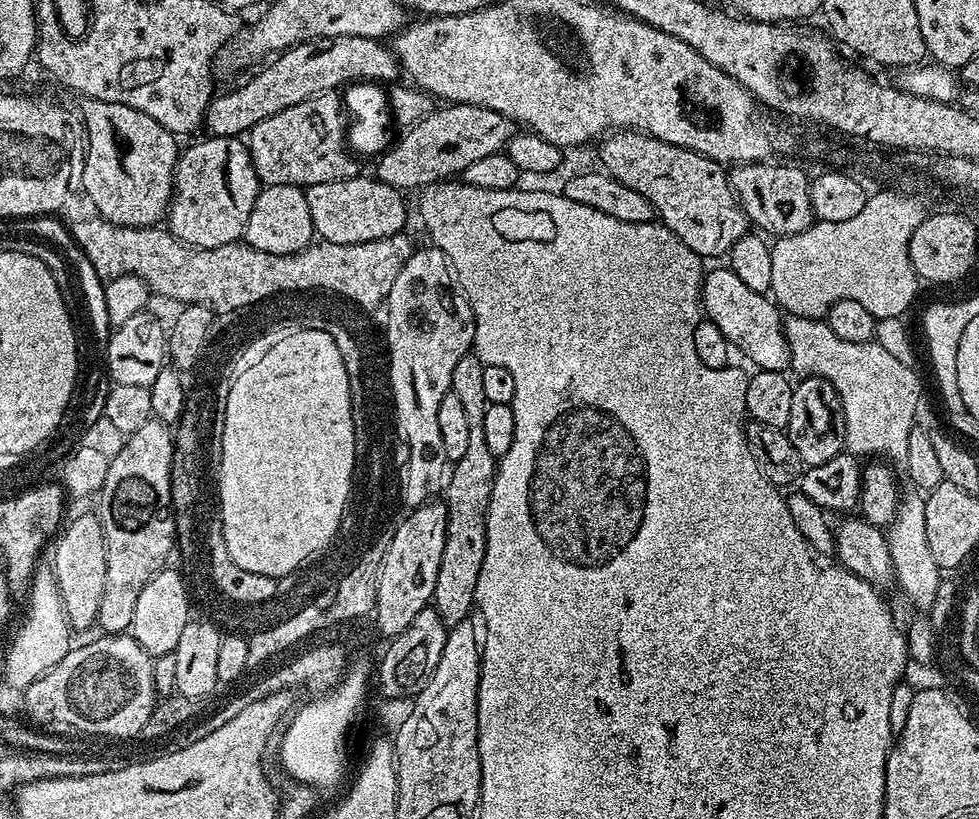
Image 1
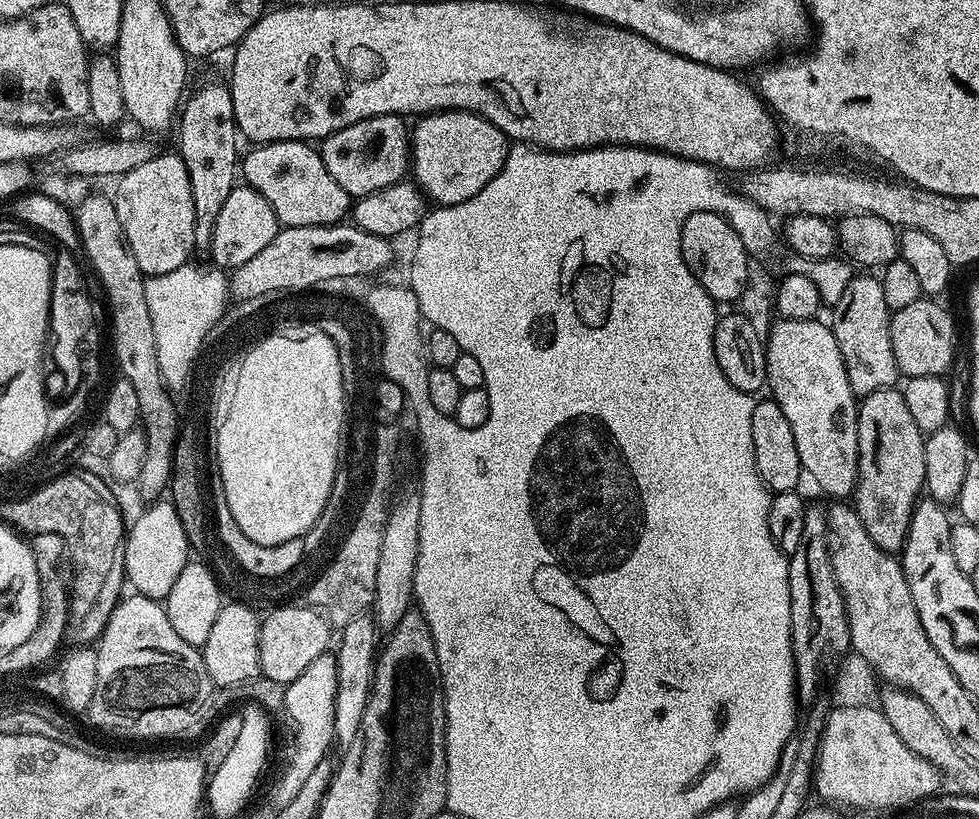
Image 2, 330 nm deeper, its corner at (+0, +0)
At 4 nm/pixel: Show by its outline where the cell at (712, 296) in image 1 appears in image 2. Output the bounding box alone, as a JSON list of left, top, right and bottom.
[764,319,859,498]

